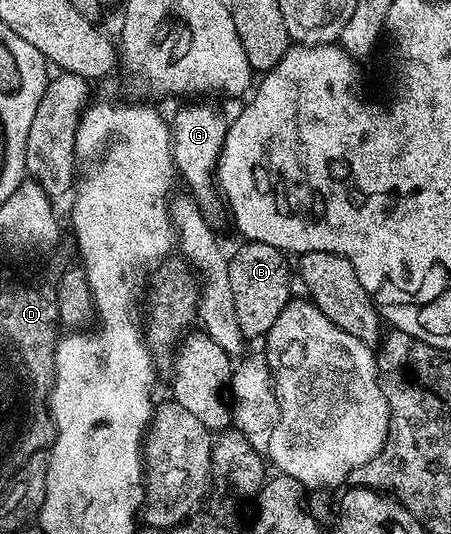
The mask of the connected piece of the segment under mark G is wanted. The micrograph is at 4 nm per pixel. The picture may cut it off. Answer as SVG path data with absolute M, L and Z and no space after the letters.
M183 106L175 114L175 119L170 119L171 127L171 155L175 161L175 168L180 179L187 181L190 193L204 211L210 212L215 205L220 205L221 198L217 193L217 167L219 153L225 144L225 136L229 125L228 119L222 118L211 106Z

